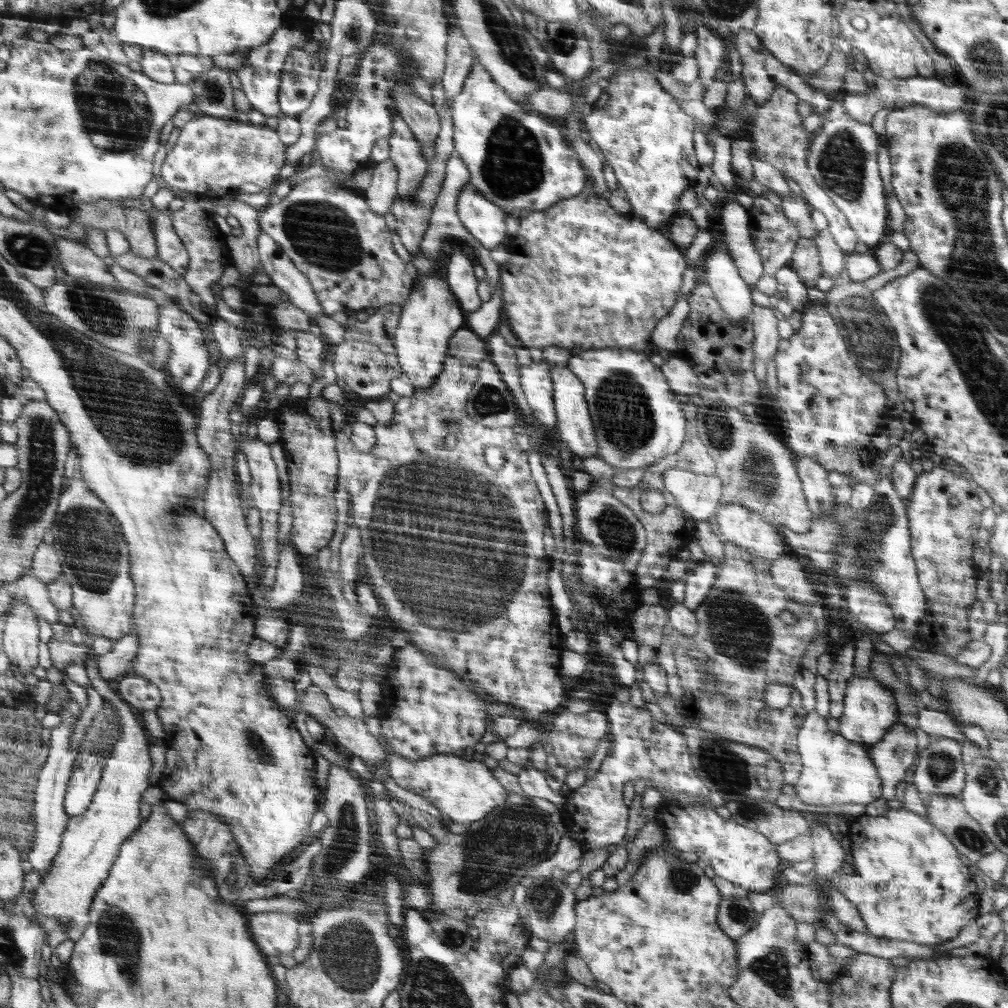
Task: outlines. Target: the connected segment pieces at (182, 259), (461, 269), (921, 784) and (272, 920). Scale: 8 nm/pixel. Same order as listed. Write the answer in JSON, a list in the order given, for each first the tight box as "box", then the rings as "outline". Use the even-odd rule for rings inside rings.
[{"box":[153,211,189,276],"outline":[[[156,211],[153,214],[157,258],[183,276],[188,270],[189,255],[174,232],[171,215],[170,211]]]},{"box":[447,248,483,312],"outline":[[[456,248],[450,256],[450,264],[447,266],[448,286],[455,292],[456,300],[465,311],[474,312],[483,304],[477,294],[479,281],[474,275],[474,254],[469,250]]]},{"box":[910,737,966,804],"outline":[[[940,737],[933,745],[925,746],[910,782],[918,789],[926,804],[934,795],[959,795],[964,789],[966,770],[960,742]]]},{"box":[252,912,300,954],"outline":[[[260,912],[252,914],[252,936],[264,948],[264,954],[290,953],[298,944],[300,919],[285,912]]]}]

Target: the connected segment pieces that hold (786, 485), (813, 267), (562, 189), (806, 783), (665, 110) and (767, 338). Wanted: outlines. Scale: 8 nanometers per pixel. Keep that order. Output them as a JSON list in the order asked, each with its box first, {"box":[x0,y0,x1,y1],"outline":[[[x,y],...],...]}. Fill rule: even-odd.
[{"box":[692,388,813,534],"outline":[[[704,388],[692,398],[698,412],[696,428],[698,438],[715,462],[715,474],[722,483],[719,505],[738,504],[761,514],[770,524],[785,526],[806,534],[813,520],[804,498],[803,482],[796,476],[796,466],[786,444],[767,433],[767,426],[748,420],[737,408],[720,402],[714,390]]]},{"box":[789,239,823,284],"outline":[[[810,239],[798,240],[789,266],[807,284],[812,284],[823,276],[819,252],[815,242]]]},{"box":[451,57,588,211],"outline":[[[477,57],[460,94],[453,98],[451,107],[454,150],[468,167],[471,174],[469,183],[504,211],[522,208],[546,211],[546,208],[583,191],[582,188],[588,182],[588,172],[582,170],[578,153],[570,150],[564,142],[556,121],[546,122],[541,113],[514,100],[504,88],[492,80],[491,73],[477,61]]]},{"box":[796,711,882,805],"outline":[[[815,711],[808,713],[798,735],[799,756],[803,772],[797,784],[796,796],[800,802],[815,805],[870,804],[881,798],[882,784],[875,764],[872,764],[869,747],[847,740],[841,734],[830,731],[827,718]]]},{"box":[582,69,701,228],"outline":[[[619,69],[614,72],[612,76],[610,76],[608,84],[601,90],[601,94],[602,96],[592,104],[591,115],[582,121],[585,135],[586,137],[594,139],[596,146],[598,146],[598,148],[600,148],[603,152],[607,163],[613,168],[617,181],[626,191],[627,199],[631,204],[631,214],[638,217],[638,220],[646,222],[650,228],[660,228],[660,226],[666,226],[670,220],[675,219],[678,212],[681,212],[681,214],[684,212],[684,210],[678,206],[678,196],[680,196],[684,190],[688,190],[688,188],[692,188],[692,186],[696,184],[696,176],[698,176],[698,172],[700,172],[701,165],[698,164],[698,160],[696,160],[696,156],[694,156],[694,148],[692,148],[694,120],[692,120],[690,116],[686,116],[686,114],[684,114],[684,110],[682,110],[682,108],[674,102],[674,98],[672,98],[672,96],[670,96],[670,94],[668,94],[668,92],[666,92],[666,90],[664,90],[658,82],[656,82],[656,78],[654,78],[653,74],[642,72],[642,70]]]},{"box":[750,306,780,365],"outline":[[[755,306],[751,310],[750,318],[753,320],[753,331],[755,334],[753,349],[754,360],[760,360],[765,365],[775,357],[780,342],[776,323],[778,319],[770,308]]]}]

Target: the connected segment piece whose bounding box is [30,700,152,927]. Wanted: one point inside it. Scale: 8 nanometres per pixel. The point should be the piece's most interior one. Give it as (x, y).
(91, 841)

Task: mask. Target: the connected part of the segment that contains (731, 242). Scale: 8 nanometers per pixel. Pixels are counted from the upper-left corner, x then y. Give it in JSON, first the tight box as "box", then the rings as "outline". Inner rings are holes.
{"box":[716,197,765,286],"outline":[[[731,197],[722,208],[718,209],[716,221],[722,227],[726,248],[732,260],[735,260],[739,275],[749,286],[755,286],[765,273],[762,256],[752,243],[753,232],[750,229],[747,208]]]}

